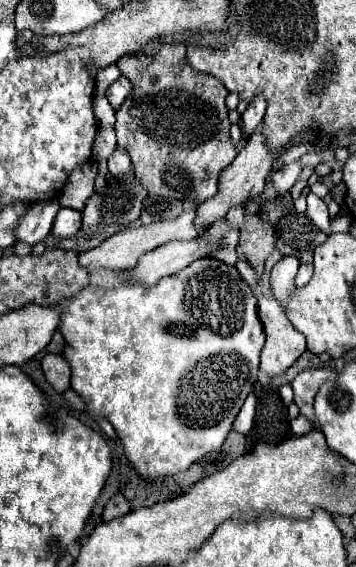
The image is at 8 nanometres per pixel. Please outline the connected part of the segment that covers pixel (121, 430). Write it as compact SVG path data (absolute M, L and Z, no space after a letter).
M200 258L200 260L192 262L192 266L184 268L182 272L162 278L152 288L146 288L138 282L126 282L118 272L112 272L112 270L96 270L90 274L90 284L82 292L74 294L72 298L64 298L58 306L62 308L58 330L66 338L64 358L72 366L72 388L84 398L86 408L94 416L104 416L114 426L116 434L120 436L120 440L124 444L126 458L132 462L132 466L136 468L136 472L140 476L158 478L158 476L166 476L166 474L176 474L176 472L186 470L192 462L204 458L206 454L220 450L222 442L226 440L228 432L232 430L232 422L234 422L236 414L240 412L244 398L254 388L260 352L262 352L262 346L266 340L262 322L258 318L258 310L256 310L256 298L254 298L250 286L240 278L240 274L234 266L230 268L228 264L224 264L216 258Z

